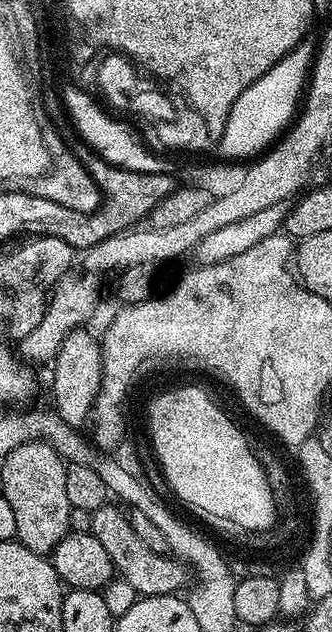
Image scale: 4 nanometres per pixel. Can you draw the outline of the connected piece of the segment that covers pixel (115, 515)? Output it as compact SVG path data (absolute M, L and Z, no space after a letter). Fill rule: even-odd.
M107 502L100 509L94 509L91 512L91 534L94 538L98 538L98 542L102 542L106 554L110 554L110 562L118 573L119 579L130 582L130 586L134 586L136 595L140 598L156 595L175 596L183 593L189 587L187 586L188 576L190 577L188 565L171 555L154 553L144 548L132 529L129 517L124 512L120 513L119 510L121 511L115 503Z

